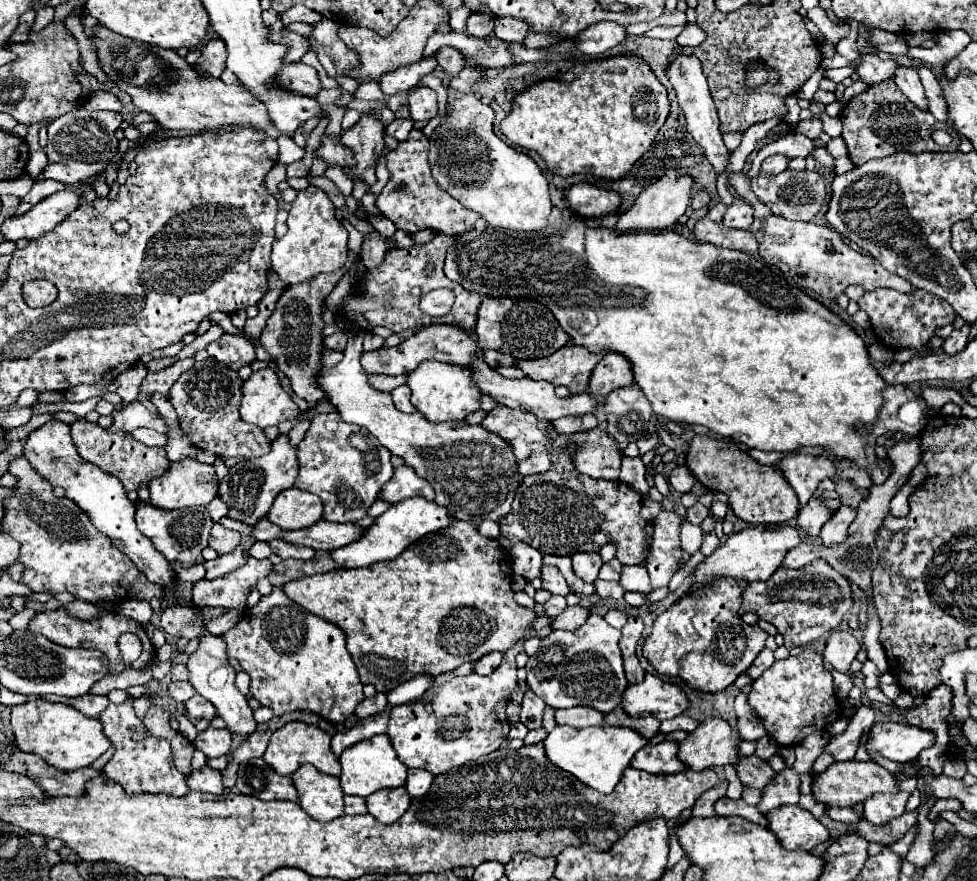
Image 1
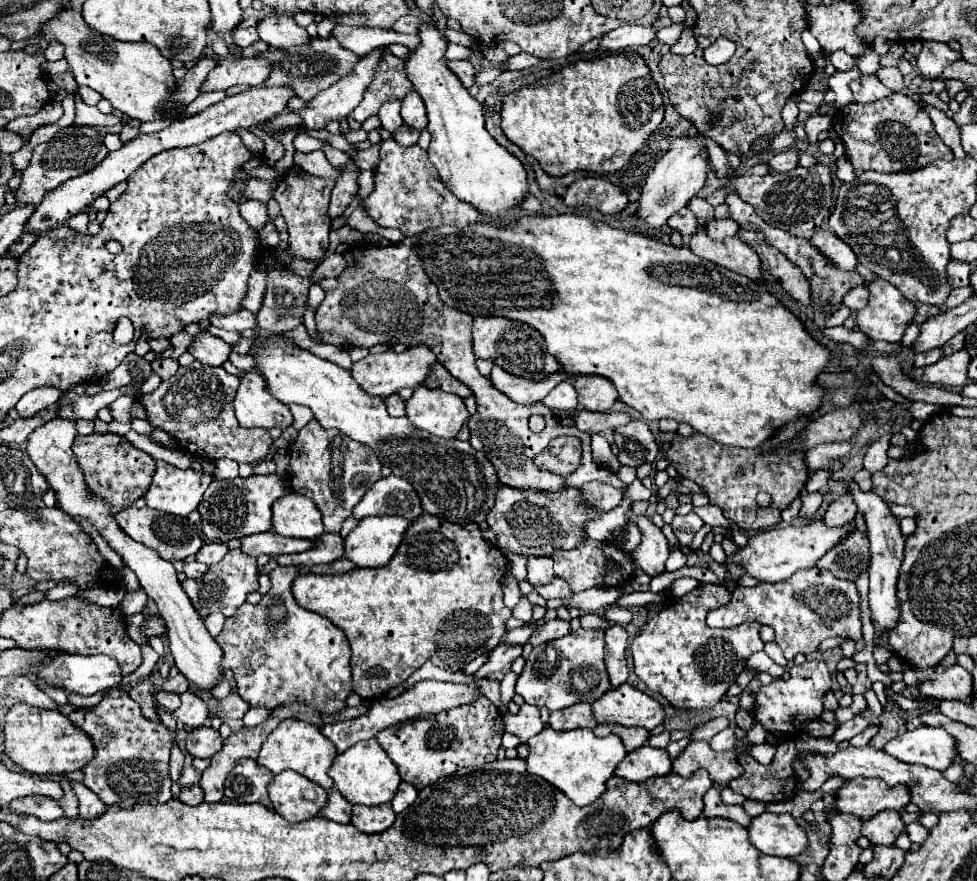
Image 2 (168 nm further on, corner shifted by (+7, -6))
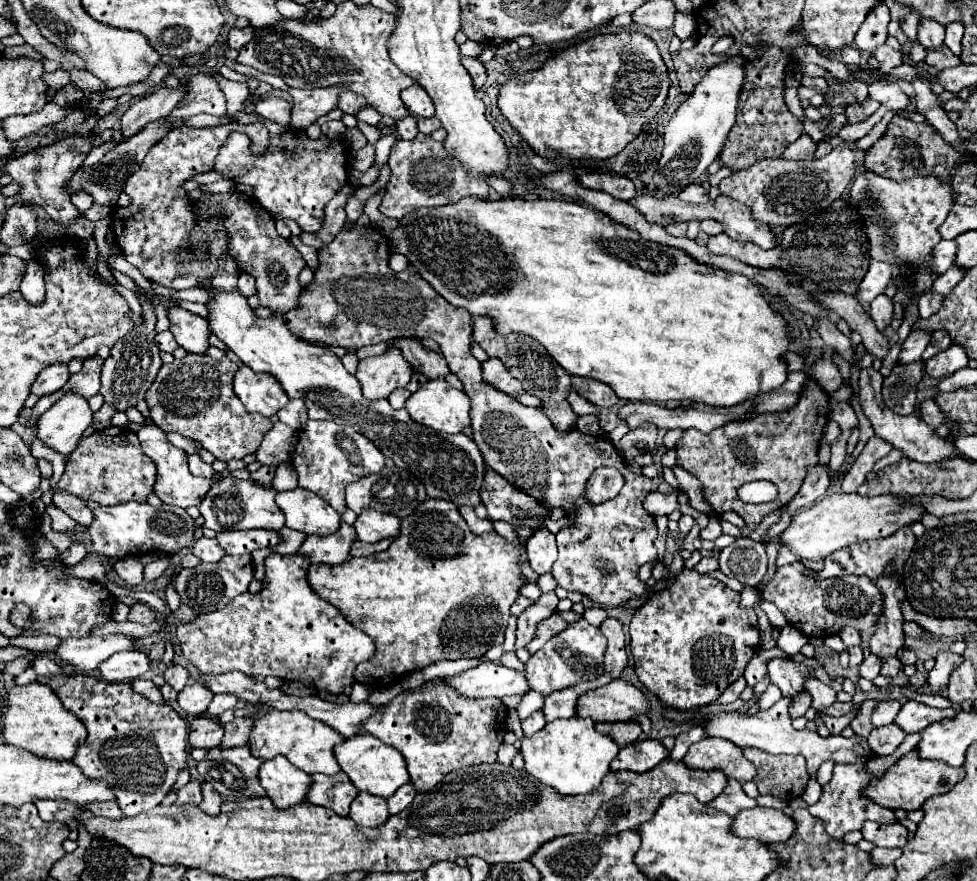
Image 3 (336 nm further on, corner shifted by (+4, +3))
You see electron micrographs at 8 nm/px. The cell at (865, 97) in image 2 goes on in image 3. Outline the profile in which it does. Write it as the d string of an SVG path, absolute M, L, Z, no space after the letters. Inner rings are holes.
M882 80L882 82L872 82L868 84L868 92L872 100L878 100L882 104L882 112L874 112L874 120L876 124L880 122L880 118L888 112L888 110L900 110L904 106L910 104L910 98L900 90L900 86L896 82L890 80Z

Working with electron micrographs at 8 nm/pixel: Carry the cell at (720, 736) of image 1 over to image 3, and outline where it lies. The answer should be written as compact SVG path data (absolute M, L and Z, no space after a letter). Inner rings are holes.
M706 738L692 744L682 762L694 770L720 768L726 778L736 778L740 784L756 776L756 768L742 756L742 748L732 746L732 742L724 742L722 738Z

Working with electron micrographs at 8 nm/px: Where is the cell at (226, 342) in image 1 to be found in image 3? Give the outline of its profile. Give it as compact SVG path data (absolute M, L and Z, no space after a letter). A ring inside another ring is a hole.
M170 308L170 332L174 334L178 346L182 346L186 352L204 354L210 348L208 338L212 332L208 330L208 320L200 318L198 314L192 314L184 308Z

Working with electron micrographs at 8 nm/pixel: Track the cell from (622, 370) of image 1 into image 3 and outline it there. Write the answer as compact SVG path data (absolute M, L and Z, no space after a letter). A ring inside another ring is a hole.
M572 376L572 388L586 400L590 400L596 406L602 408L612 408L620 402L620 398L616 398L614 390L608 384L596 382L592 378L580 378L580 376Z

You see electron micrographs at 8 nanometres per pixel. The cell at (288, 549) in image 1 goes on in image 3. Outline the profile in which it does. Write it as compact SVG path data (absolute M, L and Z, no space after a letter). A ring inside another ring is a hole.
M342 522L336 534L332 536L306 536L302 546L298 548L298 554L308 556L312 562L342 564L346 562L354 540L356 540L354 526Z

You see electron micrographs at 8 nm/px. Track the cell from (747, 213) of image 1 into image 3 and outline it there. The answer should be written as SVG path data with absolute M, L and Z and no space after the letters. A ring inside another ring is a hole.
M708 218L708 220L702 220L700 230L704 234L708 234L708 236L716 236L716 234L722 234L724 232L724 226L720 226L720 222L714 222L712 218Z

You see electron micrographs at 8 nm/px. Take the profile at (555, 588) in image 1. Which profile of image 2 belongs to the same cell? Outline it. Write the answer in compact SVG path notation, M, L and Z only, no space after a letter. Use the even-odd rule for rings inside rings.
M527 557L527 579L531 585L547 585L553 579L551 557Z

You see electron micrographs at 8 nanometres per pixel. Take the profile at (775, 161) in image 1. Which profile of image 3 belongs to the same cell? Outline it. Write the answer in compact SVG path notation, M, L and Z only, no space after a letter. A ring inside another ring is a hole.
M802 134L796 142L792 142L784 150L782 156L786 160L812 160L814 158L814 150L816 150L816 142L808 134Z

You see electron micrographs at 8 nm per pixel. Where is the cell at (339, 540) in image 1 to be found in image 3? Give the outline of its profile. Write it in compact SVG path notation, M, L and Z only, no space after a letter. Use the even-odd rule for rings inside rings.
M242 530L242 532L220 532L216 536L226 554L250 554L258 548L276 548L282 536L274 530Z

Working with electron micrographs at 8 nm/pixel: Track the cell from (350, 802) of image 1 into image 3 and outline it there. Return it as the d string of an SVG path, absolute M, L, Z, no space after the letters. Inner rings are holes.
M338 772L334 776L312 774L312 778L314 778L314 786L308 794L308 802L330 808L338 816L348 816L350 804L358 796L358 790L352 786L346 774L344 772Z

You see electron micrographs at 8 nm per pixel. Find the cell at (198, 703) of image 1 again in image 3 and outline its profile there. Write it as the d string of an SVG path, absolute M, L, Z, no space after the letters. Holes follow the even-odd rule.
M190 680L190 684L184 686L184 690L178 694L178 706L188 716L202 716L212 702L214 694L198 680Z

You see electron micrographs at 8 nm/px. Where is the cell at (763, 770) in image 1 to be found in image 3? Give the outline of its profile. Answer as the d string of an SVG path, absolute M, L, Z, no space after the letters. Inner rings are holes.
M748 748L742 752L756 766L754 782L760 794L770 794L786 802L802 796L804 786L810 780L804 758L788 754L772 756L756 748Z

